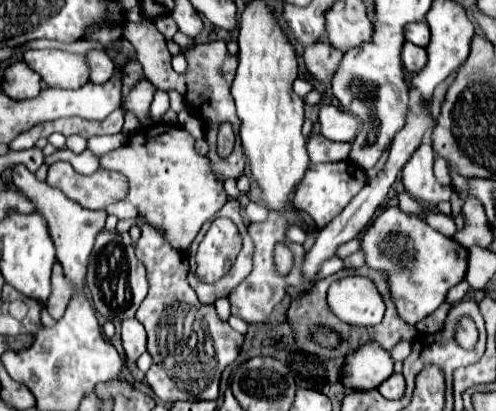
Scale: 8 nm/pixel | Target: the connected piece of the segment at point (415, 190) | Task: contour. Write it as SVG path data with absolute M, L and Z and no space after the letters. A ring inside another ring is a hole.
M420 145L412 159L402 169L402 183L412 197L436 207L440 201L450 199L452 187L442 187L436 181L432 165L434 165L432 145Z

